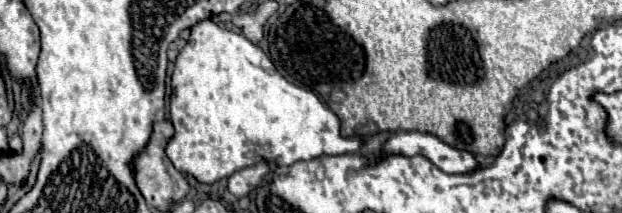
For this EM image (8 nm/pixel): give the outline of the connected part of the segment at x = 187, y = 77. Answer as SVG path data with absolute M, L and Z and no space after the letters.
M202 20L192 28L188 44L176 58L172 74L170 116L176 128L174 138L166 146L166 154L176 170L194 176L198 182L214 184L232 176L236 170L254 166L258 160L290 166L298 160L312 160L320 156L354 154L360 140L340 136L338 116L322 102L315 92L290 84L262 52L260 46L246 40L242 34L230 32L212 20Z

